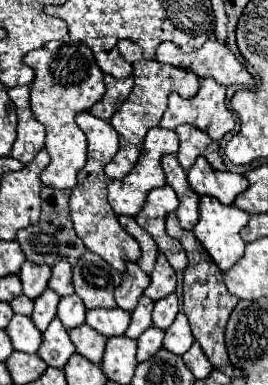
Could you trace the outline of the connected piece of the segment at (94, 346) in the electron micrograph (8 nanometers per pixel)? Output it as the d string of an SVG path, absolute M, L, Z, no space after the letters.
M87 323L77 329L71 329L69 337L71 337L73 345L77 347L77 353L81 353L83 357L87 357L89 361L93 361L97 365L101 363L103 353L105 353L105 345L107 345L105 337L97 335L97 331L93 331Z

